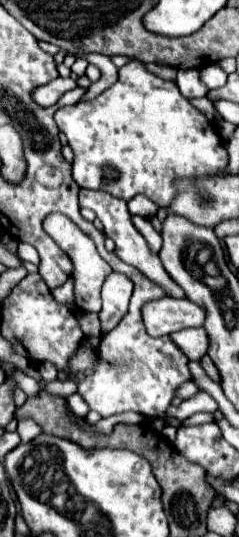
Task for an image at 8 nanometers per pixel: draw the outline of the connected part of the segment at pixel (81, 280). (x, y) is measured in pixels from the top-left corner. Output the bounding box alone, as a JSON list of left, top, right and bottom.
[44,214,110,312]

